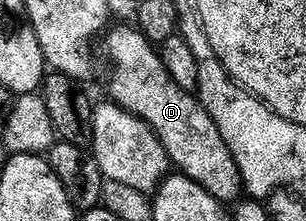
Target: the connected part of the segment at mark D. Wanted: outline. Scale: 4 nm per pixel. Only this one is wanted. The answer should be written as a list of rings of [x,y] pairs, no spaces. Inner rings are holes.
[[[134,25],[113,26],[101,38],[103,50],[111,61],[111,79],[107,82],[107,90],[111,93],[108,94],[110,101],[114,102],[118,109],[126,110],[128,115],[138,118],[150,133],[159,137],[162,153],[167,155],[178,173],[201,184],[201,188],[205,188],[205,192],[209,192],[209,196],[213,196],[218,202],[234,203],[241,194],[238,165],[226,147],[225,140],[221,138],[217,125],[213,124],[198,97],[192,91],[177,88],[177,84],[173,84],[173,76],[165,72],[158,49]]]

